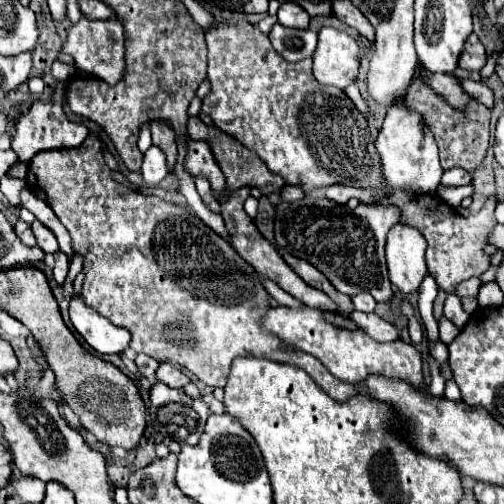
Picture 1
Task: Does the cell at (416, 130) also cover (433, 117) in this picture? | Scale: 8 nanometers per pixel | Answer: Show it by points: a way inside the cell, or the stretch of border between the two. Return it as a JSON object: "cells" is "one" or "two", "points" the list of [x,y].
{"cells":"two","points":[[402,104],[407,107],[407,110],[412,110],[415,111],[415,114],[419,114],[423,122],[428,126],[437,143],[439,160],[444,170]]}

